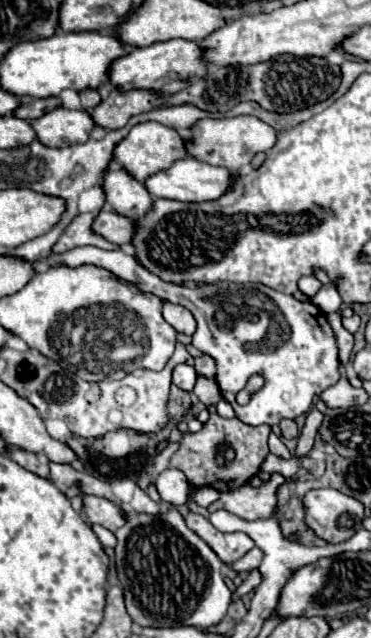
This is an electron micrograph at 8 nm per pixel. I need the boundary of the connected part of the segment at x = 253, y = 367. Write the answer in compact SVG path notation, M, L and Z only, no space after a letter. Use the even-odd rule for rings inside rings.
M77 247L73 251L61 253L59 257L61 257L61 263L69 265L69 267L79 267L79 265L103 267L103 269L115 273L119 279L133 283L141 291L153 293L153 295L161 297L163 301L187 307L193 313L193 317L197 319L197 331L193 335L193 345L217 361L215 381L219 383L221 395L223 395L223 399L227 399L231 403L231 407L235 409L235 415L247 425L253 425L253 427L277 425L285 417L295 419L295 417L305 415L311 409L313 399L317 395L321 395L321 391L325 391L325 387L331 387L333 383L337 383L341 377L341 373L339 373L339 349L337 349L335 335L329 327L325 313L309 301L307 303L297 301L293 295L273 291L271 287L261 287L261 283L241 285L241 283L221 281L221 283L193 285L193 287L187 287L183 283L165 283L161 277L153 275L151 271L145 271L145 267L141 267L141 263L137 263L135 257L123 253L121 249L103 251L97 247ZM253 375L261 375L265 379L265 383L257 393L251 395L249 403L241 407L235 403L235 395L241 389L245 389L247 381Z

